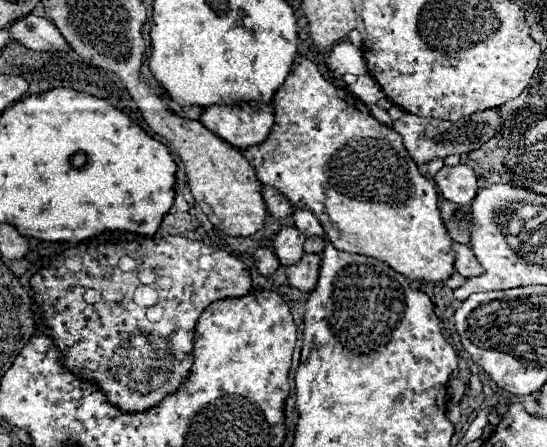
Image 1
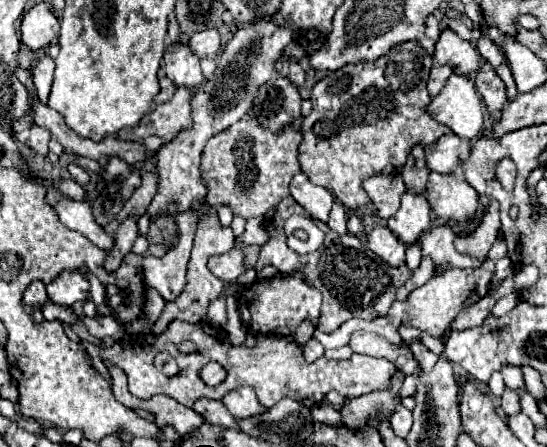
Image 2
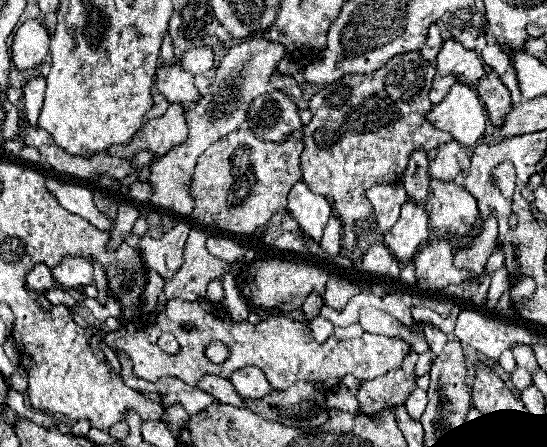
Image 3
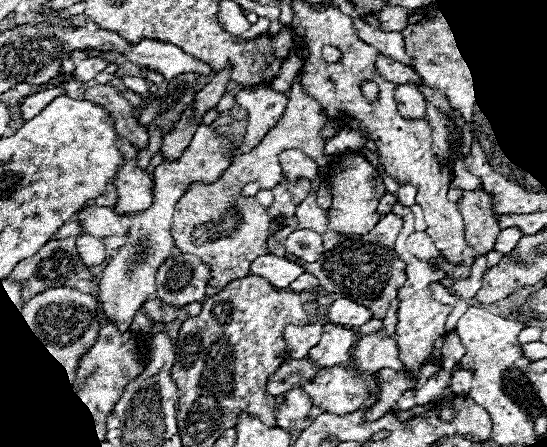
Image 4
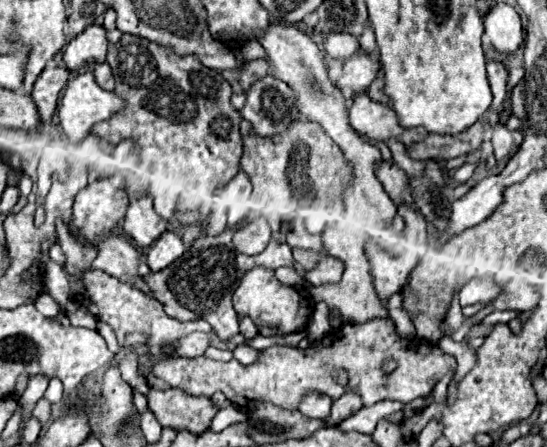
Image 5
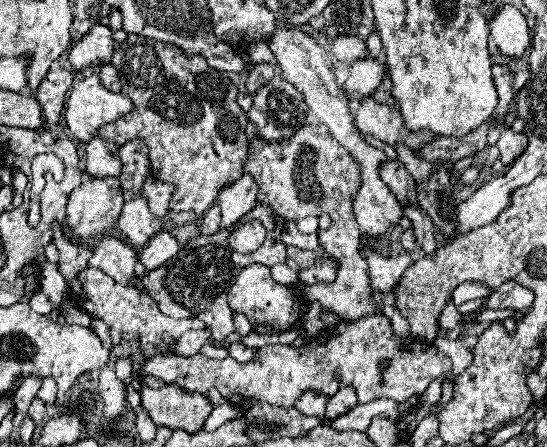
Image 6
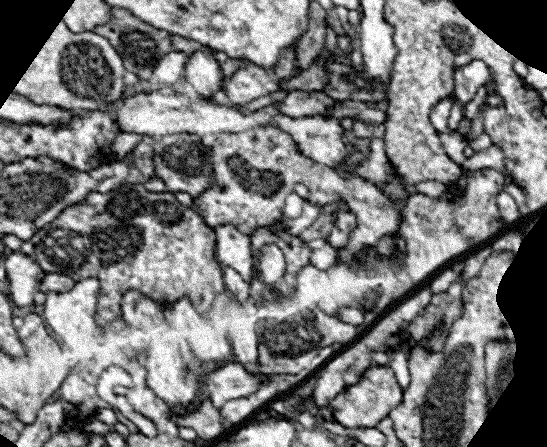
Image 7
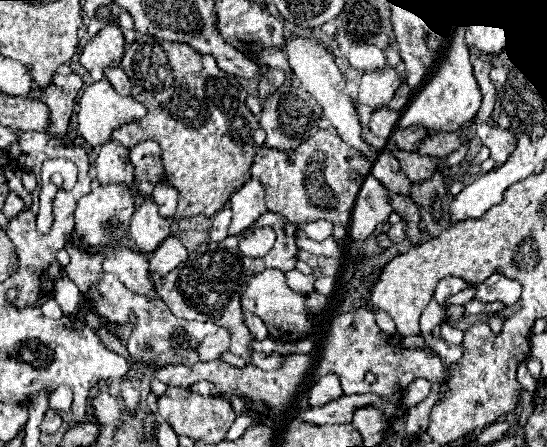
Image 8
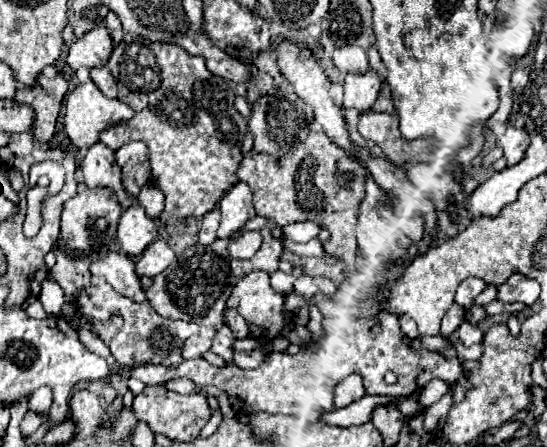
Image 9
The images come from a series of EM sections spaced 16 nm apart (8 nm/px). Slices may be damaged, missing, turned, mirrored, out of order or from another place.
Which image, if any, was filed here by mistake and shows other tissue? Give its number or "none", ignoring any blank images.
1

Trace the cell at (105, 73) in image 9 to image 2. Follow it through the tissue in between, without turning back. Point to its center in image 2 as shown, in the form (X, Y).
(438, 76)

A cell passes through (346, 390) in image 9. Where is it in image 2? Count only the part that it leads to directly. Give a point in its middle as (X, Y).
(211, 410)

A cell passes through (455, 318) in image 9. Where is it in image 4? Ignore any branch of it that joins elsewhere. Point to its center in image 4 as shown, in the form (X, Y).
(262, 25)

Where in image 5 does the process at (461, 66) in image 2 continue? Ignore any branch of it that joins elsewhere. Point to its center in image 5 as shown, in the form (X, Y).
(91, 45)

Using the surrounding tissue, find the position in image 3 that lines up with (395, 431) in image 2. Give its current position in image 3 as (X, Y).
(410, 413)

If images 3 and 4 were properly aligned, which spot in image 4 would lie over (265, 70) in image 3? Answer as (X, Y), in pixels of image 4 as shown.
(136, 303)

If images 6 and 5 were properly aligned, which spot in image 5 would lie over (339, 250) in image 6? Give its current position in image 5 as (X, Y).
(345, 251)

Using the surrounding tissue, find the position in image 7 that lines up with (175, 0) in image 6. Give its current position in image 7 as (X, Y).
(30, 183)

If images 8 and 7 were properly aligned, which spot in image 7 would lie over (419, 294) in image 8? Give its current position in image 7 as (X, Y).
(430, 143)

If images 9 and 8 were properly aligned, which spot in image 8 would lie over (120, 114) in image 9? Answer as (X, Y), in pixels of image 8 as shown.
(134, 112)

